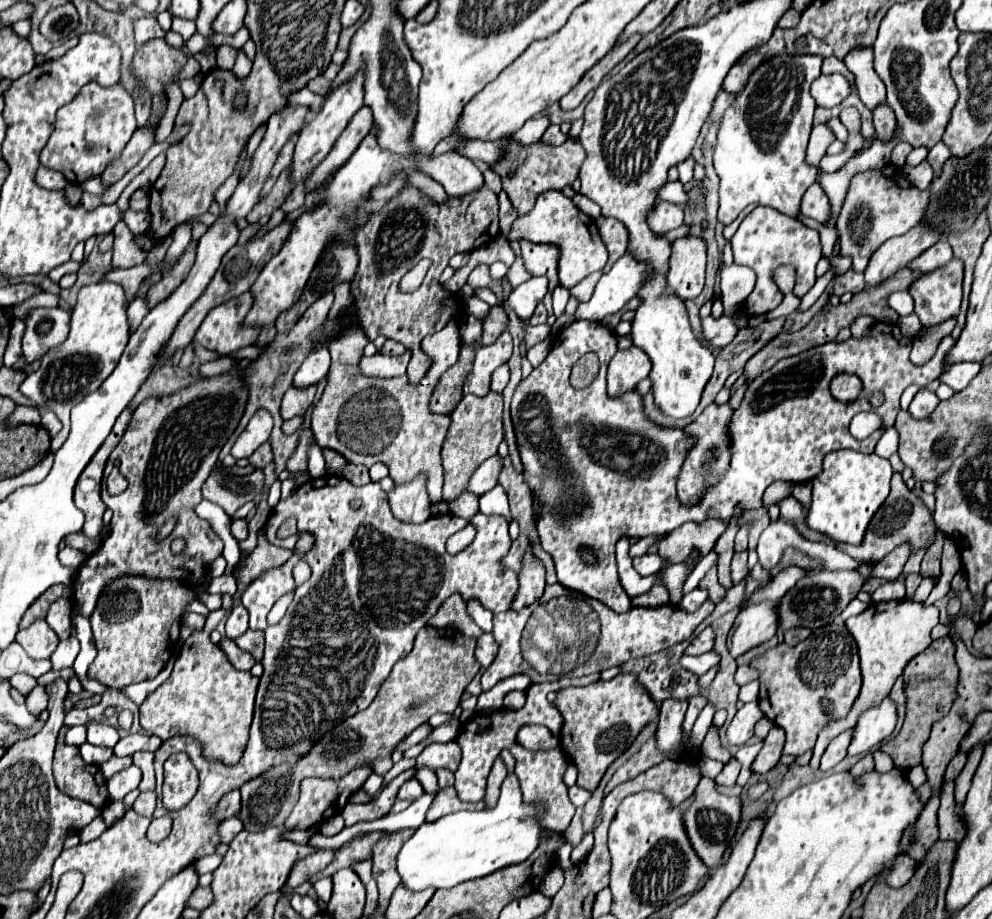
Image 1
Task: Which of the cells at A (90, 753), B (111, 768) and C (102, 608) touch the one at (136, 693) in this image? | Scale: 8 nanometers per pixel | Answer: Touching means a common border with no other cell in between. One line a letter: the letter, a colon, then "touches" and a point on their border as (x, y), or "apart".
A: apart
B: apart
C: touches (147, 679)

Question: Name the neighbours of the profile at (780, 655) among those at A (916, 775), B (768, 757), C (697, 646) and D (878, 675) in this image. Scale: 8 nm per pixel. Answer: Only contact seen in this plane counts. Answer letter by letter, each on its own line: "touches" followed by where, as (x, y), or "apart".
A: apart
B: touches (785, 737)
C: apart
D: touches (861, 682)

